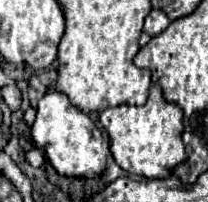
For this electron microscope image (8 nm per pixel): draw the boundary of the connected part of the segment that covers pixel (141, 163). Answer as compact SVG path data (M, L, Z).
M152 85L148 101L142 107L108 107L100 111L98 121L110 137L110 151L116 163L126 173L144 175L146 179L166 179L170 175L170 169L186 159L182 145L182 117L182 109L176 103L164 99L160 85Z

